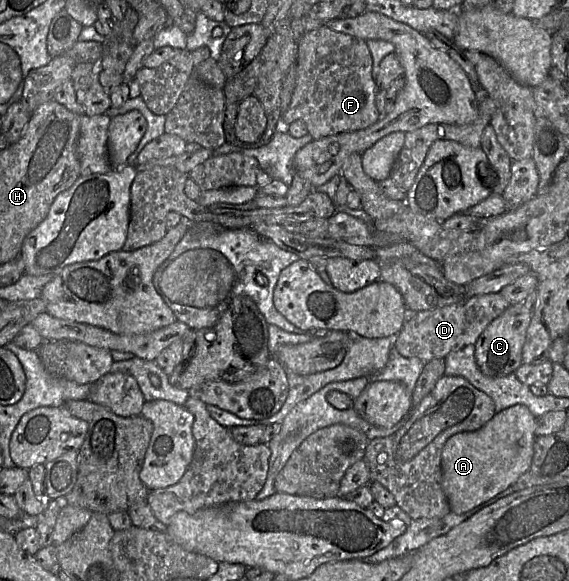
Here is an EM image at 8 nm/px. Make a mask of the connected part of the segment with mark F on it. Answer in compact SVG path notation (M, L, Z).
M326 22L306 32L298 49L296 86L290 105L281 117L286 124L303 120L313 139L319 139L362 130L382 118L376 106L373 57L366 40L335 31Z

